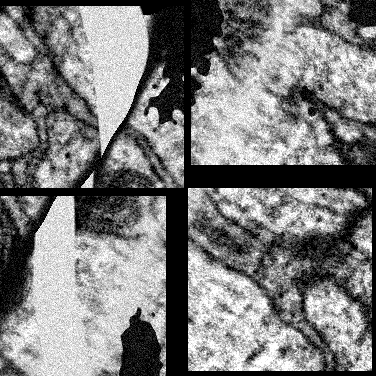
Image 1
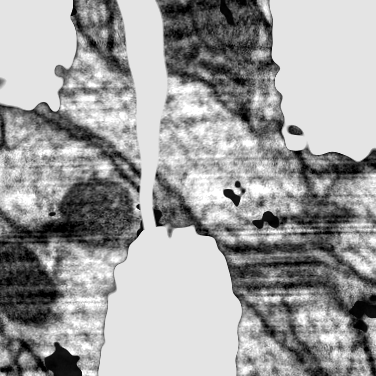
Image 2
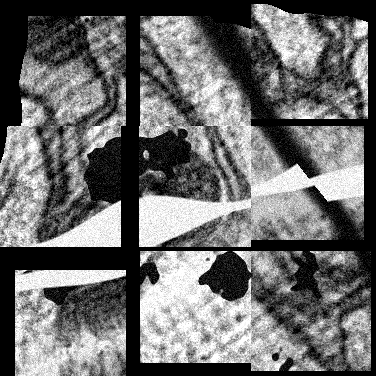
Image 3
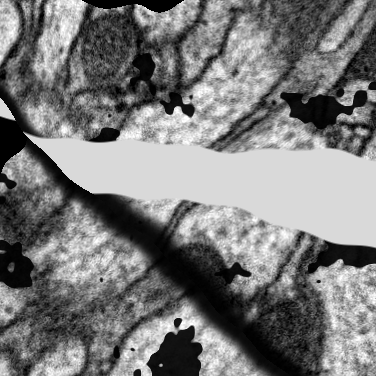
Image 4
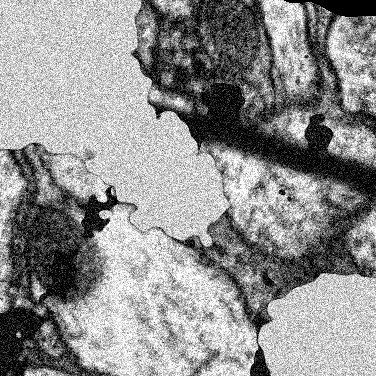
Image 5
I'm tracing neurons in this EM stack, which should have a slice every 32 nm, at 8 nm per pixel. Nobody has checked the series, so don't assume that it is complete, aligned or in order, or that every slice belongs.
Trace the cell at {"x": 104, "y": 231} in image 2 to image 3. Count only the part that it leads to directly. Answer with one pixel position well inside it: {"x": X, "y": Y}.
{"x": 150, "y": 126}

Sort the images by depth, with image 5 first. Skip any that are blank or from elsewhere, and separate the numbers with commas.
5, 4, 1, 2, 3

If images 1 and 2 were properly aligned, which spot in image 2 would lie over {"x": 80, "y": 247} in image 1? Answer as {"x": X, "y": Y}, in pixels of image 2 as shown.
{"x": 73, "y": 264}

